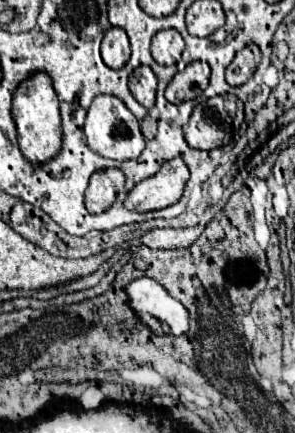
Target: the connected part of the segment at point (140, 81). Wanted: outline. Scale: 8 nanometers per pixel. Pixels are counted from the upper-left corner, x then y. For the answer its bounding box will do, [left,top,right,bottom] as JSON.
[129,65,157,109]

